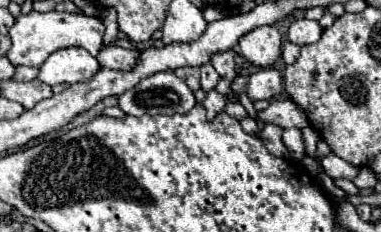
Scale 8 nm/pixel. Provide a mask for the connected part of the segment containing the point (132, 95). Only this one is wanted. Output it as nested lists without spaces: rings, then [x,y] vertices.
[[[171,70],[147,76],[119,96],[119,108],[131,116],[185,114],[193,110],[195,104],[195,96],[189,86]]]

